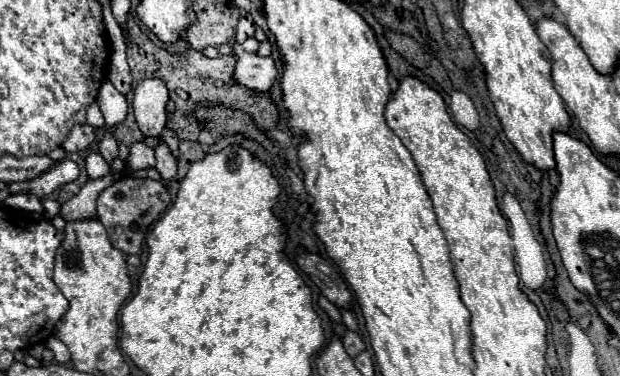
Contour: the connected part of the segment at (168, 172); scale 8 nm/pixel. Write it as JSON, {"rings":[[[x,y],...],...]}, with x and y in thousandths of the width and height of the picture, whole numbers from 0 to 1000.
{"rings":[[[260,372],[256,388],[250,394],[250,415],[253,415],[250,447],[253,447],[253,457],[260,463],[260,479],[263,479],[263,484],[279,479],[282,463],[285,463],[285,426],[279,420],[279,410],[273,404],[273,394],[269,394],[269,383],[266,383],[263,372]]]}

